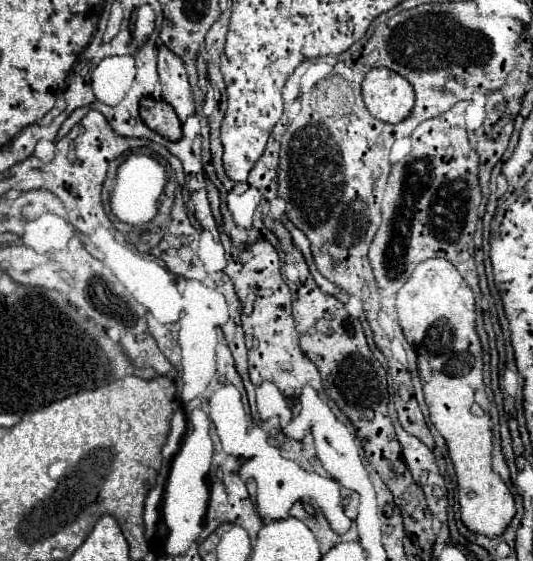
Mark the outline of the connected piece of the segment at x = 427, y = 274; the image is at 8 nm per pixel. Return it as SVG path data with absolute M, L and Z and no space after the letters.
M426 259L422 261L406 285L398 291L396 297L396 313L408 343L418 353L418 369L420 379L424 383L424 399L430 409L430 421L436 425L440 435L446 439L448 455L456 469L458 479L458 501L460 501L460 517L464 525L476 533L486 537L498 537L510 525L512 517L516 515L516 503L498 473L492 471L492 429L490 417L484 413L482 417L472 415L472 405L478 403L480 407L490 407L486 387L482 381L484 363L482 363L482 345L476 333L476 307L474 307L474 293L456 267L446 259Z

